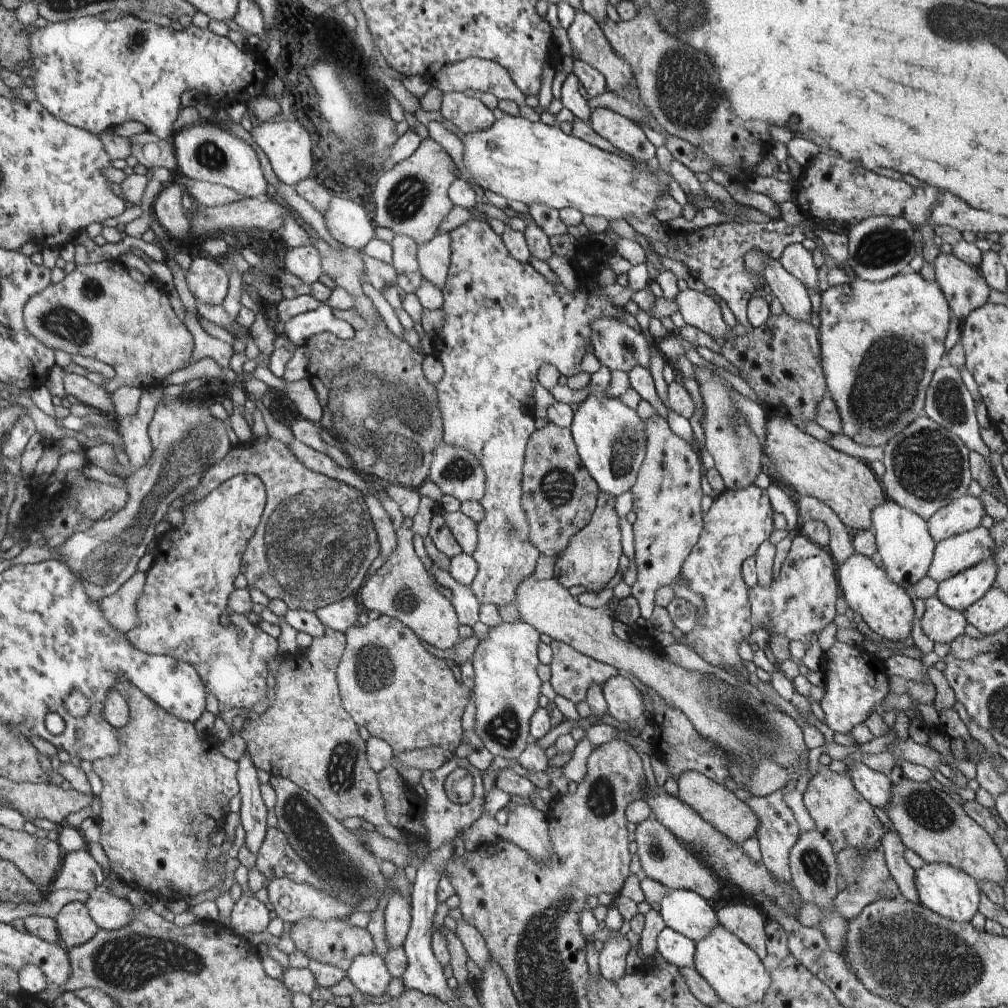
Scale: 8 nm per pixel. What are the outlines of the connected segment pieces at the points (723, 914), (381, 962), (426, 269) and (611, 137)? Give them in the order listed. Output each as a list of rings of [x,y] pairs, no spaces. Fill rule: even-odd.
[[[748,904],[726,906],[726,908],[718,910],[717,918],[720,920],[719,924],[732,931],[742,942],[756,951],[761,960],[764,960],[767,956],[768,939],[766,934],[768,932],[764,932],[766,918],[758,912],[758,908],[748,906]]]
[[[377,952],[359,956],[353,961],[347,976],[357,990],[370,996],[382,996],[393,979],[385,958]]]
[[[439,232],[435,238],[417,248],[417,262],[423,278],[432,282],[436,288],[444,288],[450,267],[450,236]]]
[[[608,108],[593,109],[592,117],[588,121],[592,129],[606,138],[614,148],[620,152],[632,156],[640,163],[646,163],[646,160],[654,158],[654,146],[646,138],[640,126],[628,120],[625,115],[620,116],[616,111]]]

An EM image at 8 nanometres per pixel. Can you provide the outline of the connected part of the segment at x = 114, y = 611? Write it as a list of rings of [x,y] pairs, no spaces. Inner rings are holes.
[[[136,571],[115,594],[103,598],[98,603],[100,612],[108,620],[108,624],[122,634],[128,633],[138,625],[136,600],[142,594],[145,581],[146,573]]]

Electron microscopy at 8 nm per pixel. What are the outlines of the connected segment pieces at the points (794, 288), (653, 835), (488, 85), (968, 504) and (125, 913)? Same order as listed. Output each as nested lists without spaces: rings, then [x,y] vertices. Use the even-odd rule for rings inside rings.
[[[778,259],[766,262],[764,277],[772,294],[778,298],[790,318],[810,322],[812,304],[807,288],[798,278],[787,272]]]
[[[654,814],[645,822],[633,827],[633,831],[636,834],[637,855],[642,864],[641,875],[652,878],[655,882],[660,882],[671,890],[696,891],[706,900],[712,899],[712,896],[718,892],[718,882],[716,882],[714,874],[692,852],[688,852],[677,836],[664,824],[658,822]]]
[[[468,58],[463,62],[442,66],[434,72],[431,86],[443,93],[463,92],[468,89],[490,92],[499,100],[509,99],[519,106],[524,105],[526,100],[526,95],[520,92],[507,70],[487,59]]]
[[[964,494],[948,506],[940,508],[927,521],[928,529],[936,544],[950,536],[978,528],[985,514],[986,510],[984,510],[984,504],[980,498]]]
[[[104,887],[90,893],[85,906],[101,929],[112,931],[133,921],[134,908],[129,900],[112,895]]]

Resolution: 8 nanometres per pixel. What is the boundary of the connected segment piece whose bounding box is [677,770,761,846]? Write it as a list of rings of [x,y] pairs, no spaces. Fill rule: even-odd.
[[[690,770],[682,777],[678,778],[679,799],[690,806],[697,812],[706,822],[712,823],[717,830],[720,830],[726,838],[730,838],[734,844],[742,846],[749,838],[755,837],[758,834],[758,829],[761,828],[761,819],[758,814],[749,806],[748,803],[742,802],[733,792],[730,792],[725,786],[720,783],[713,782],[712,779],[706,778],[700,772]]]

